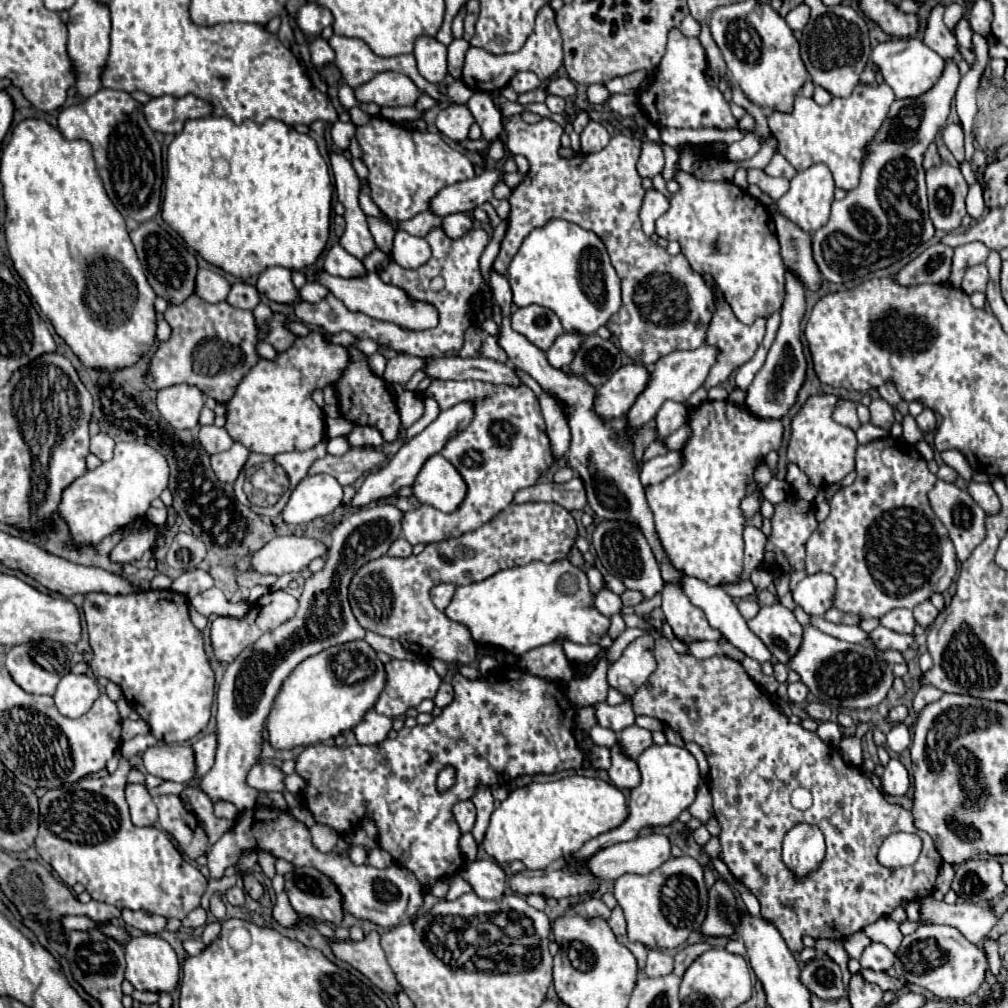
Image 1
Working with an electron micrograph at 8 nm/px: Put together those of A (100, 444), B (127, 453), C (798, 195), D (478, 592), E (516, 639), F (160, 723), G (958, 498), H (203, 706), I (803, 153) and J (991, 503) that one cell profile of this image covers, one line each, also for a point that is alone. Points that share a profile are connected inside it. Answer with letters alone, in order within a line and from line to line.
A
B
C
D E
F H
G
I
J

